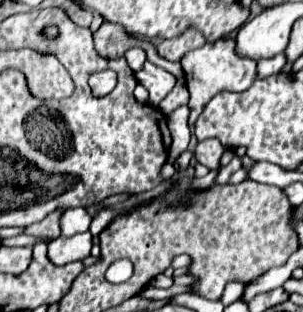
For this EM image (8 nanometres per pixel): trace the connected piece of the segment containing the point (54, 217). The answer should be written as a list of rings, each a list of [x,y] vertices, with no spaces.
[[[62,209],[50,213],[50,215],[48,215],[46,219],[42,219],[40,223],[34,223],[34,225],[26,227],[26,233],[28,233],[28,235],[44,235],[44,237],[50,237],[50,239],[52,239],[52,237],[58,237],[58,235],[60,235],[60,225],[58,225],[60,213],[62,213]]]

